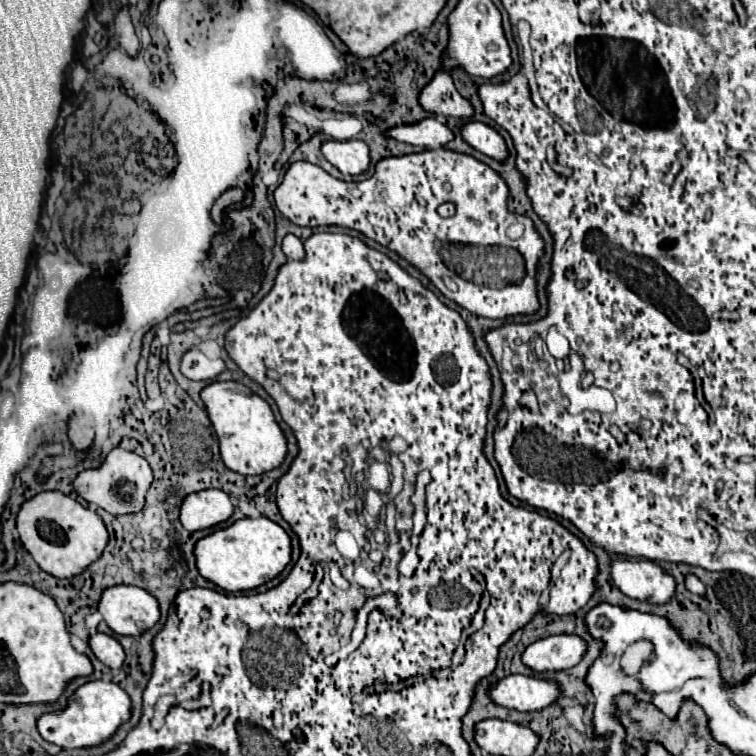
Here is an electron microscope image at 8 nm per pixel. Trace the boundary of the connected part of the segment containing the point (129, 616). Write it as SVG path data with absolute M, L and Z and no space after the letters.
M127 584L105 588L97 608L107 626L121 636L139 636L161 616L157 600L147 590Z

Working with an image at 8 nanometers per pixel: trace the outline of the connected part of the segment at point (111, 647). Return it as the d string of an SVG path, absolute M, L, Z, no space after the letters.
M95 632L89 636L89 648L93 650L93 654L109 668L121 668L123 660L125 660L125 652L121 648L121 644L103 632Z

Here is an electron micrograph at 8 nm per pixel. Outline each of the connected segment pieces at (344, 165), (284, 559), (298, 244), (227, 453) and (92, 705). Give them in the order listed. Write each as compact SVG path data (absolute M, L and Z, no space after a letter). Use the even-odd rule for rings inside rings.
M325 140L321 152L343 174L357 176L369 168L369 148L363 140Z
M265 516L241 518L231 526L219 528L197 540L193 554L197 570L205 580L217 584L225 592L243 592L273 580L287 566L291 560L291 540L279 524Z
M287 234L287 236L283 238L281 248L283 248L283 252L285 252L285 256L287 256L289 260L301 260L301 258L305 256L303 242L301 242L297 236L293 236L293 234Z
M211 382L201 390L201 400L205 402L207 416L219 438L219 452L223 464L239 474L263 474L277 468L285 454L287 442L275 422L269 404L253 394L247 386L239 382Z
M91 680L79 686L73 692L73 696L69 696L65 708L41 714L37 718L37 730L47 742L73 750L105 742L123 722L129 720L129 716L131 716L131 700L117 684L107 680Z

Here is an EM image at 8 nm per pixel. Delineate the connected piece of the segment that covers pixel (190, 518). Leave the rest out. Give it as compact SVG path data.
M199 490L183 498L179 518L189 532L195 532L225 522L231 514L233 504L223 490Z

